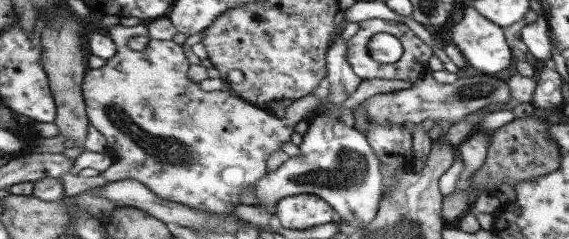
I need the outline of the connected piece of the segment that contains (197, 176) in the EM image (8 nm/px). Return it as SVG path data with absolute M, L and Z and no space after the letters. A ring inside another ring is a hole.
M145 23L133 26L109 25L107 35L115 44L116 52L100 68L87 69L81 84L88 123L106 139L106 150L114 158L107 170L98 175L107 182L137 181L157 198L181 204L191 210L217 215L233 214L243 188L253 186L267 175L267 157L290 141L295 124L316 113L326 103L330 93L329 82L323 79L307 95L285 107L283 117L278 118L259 104L229 94L226 87L217 91L203 91L197 82L186 75L190 63L182 52L182 46L173 40L153 39ZM136 35L147 39L147 44L140 51L127 46L127 39Z

